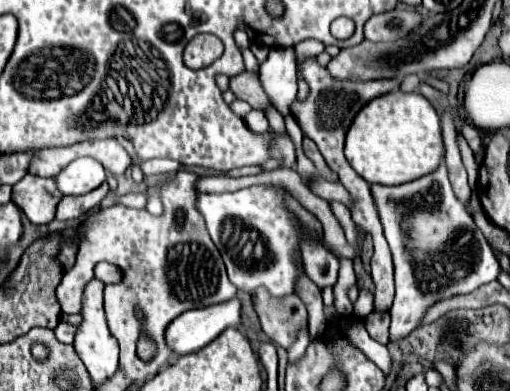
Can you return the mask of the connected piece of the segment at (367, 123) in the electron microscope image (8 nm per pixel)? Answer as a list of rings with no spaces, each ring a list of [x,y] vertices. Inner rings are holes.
[[[392,91],[370,101],[350,125],[346,135],[346,159],[368,183],[402,185],[434,173],[444,159],[440,117],[434,105],[420,93]]]

